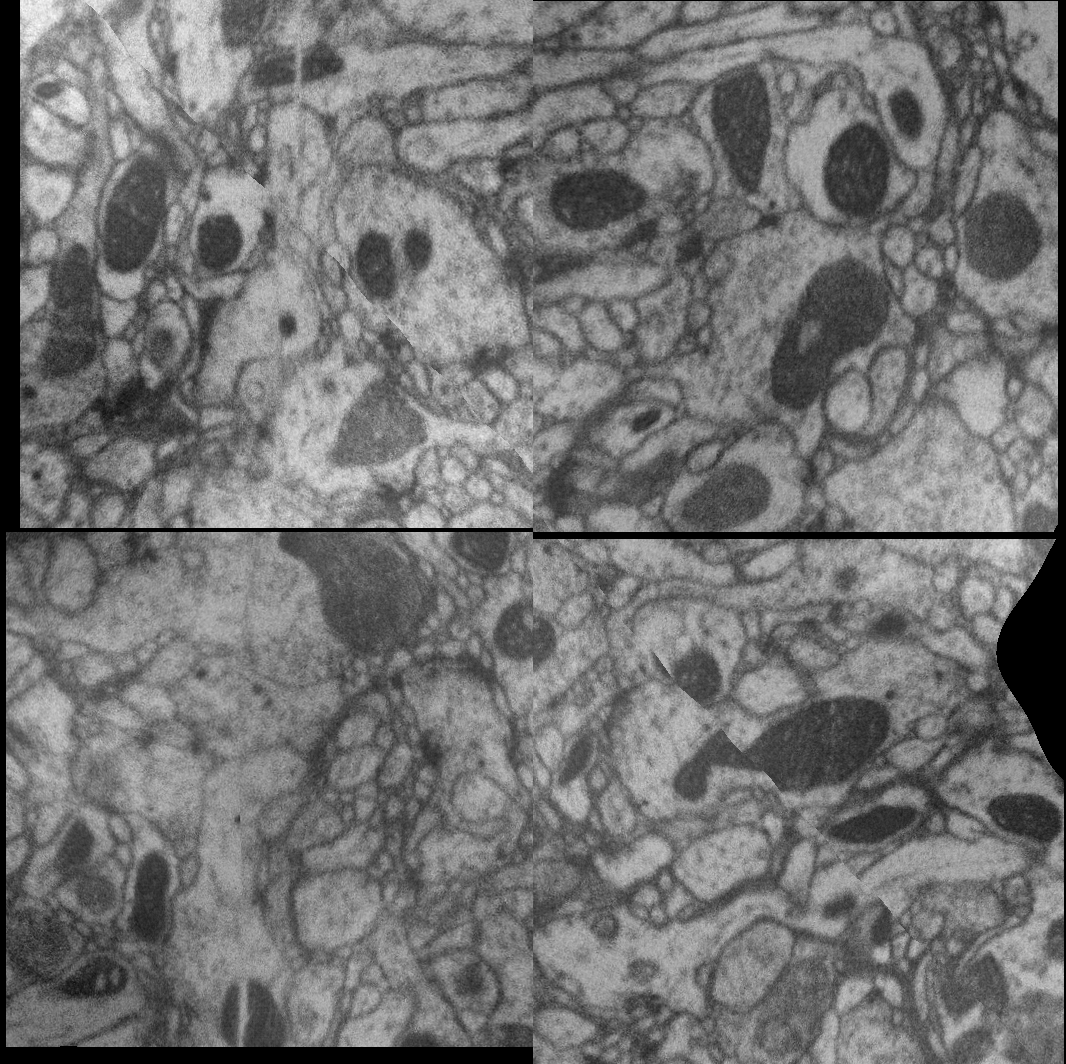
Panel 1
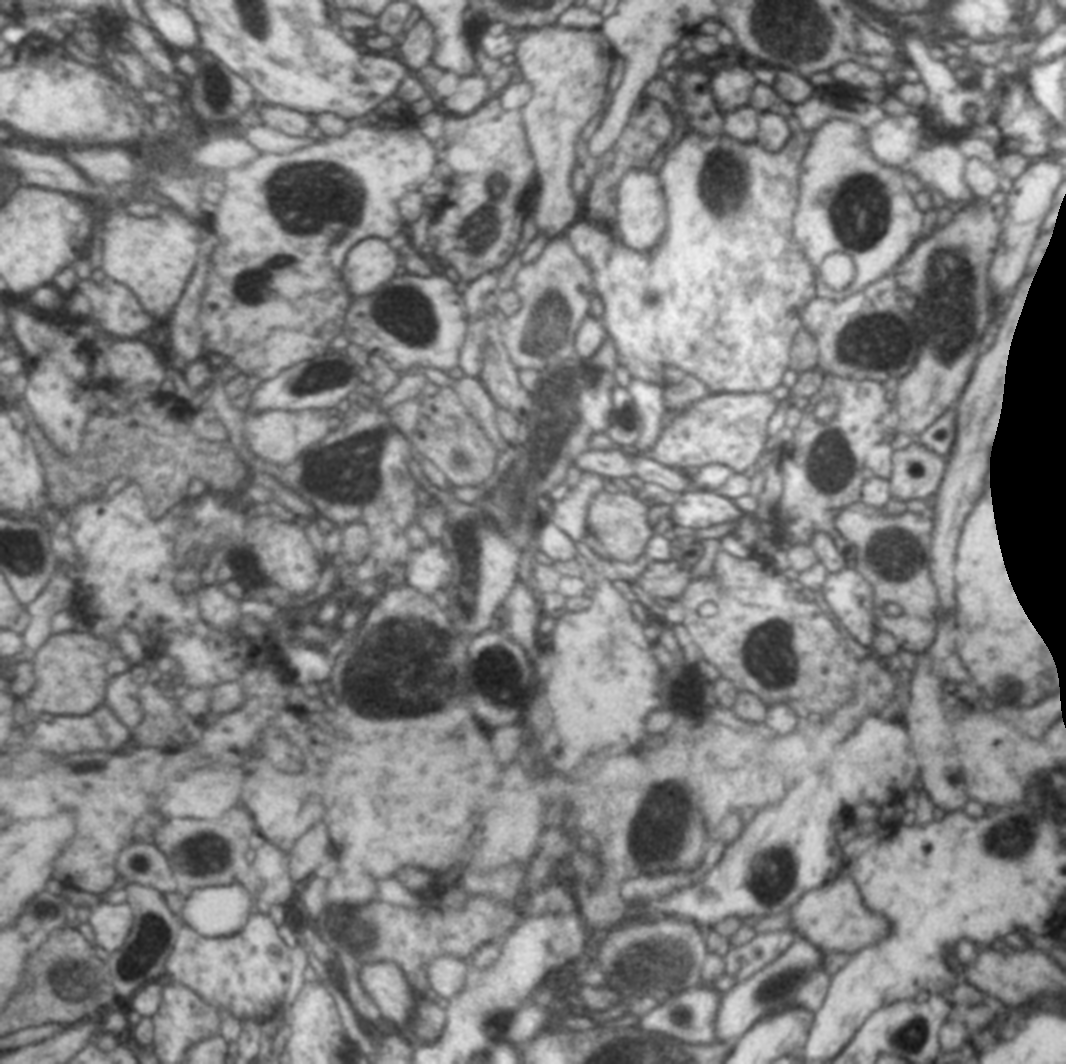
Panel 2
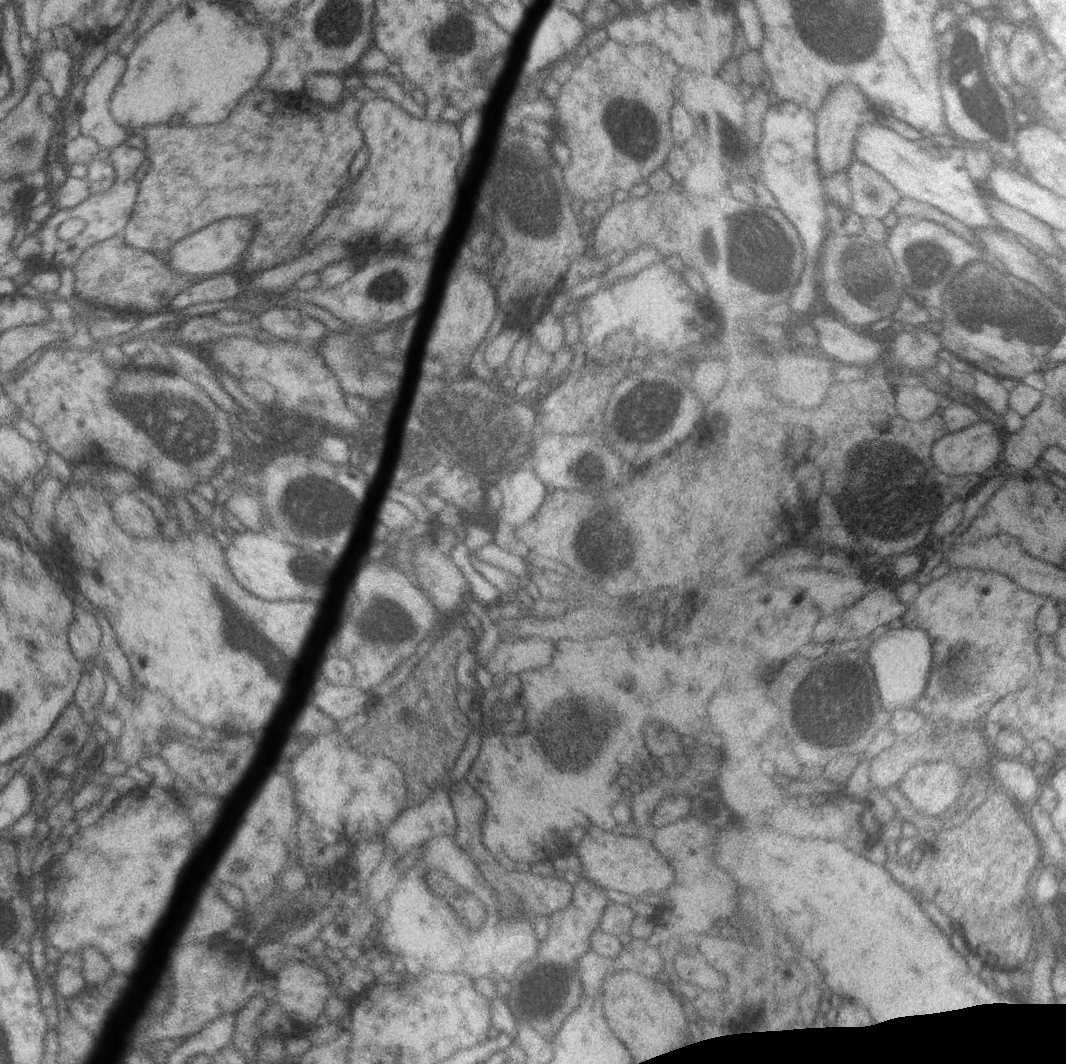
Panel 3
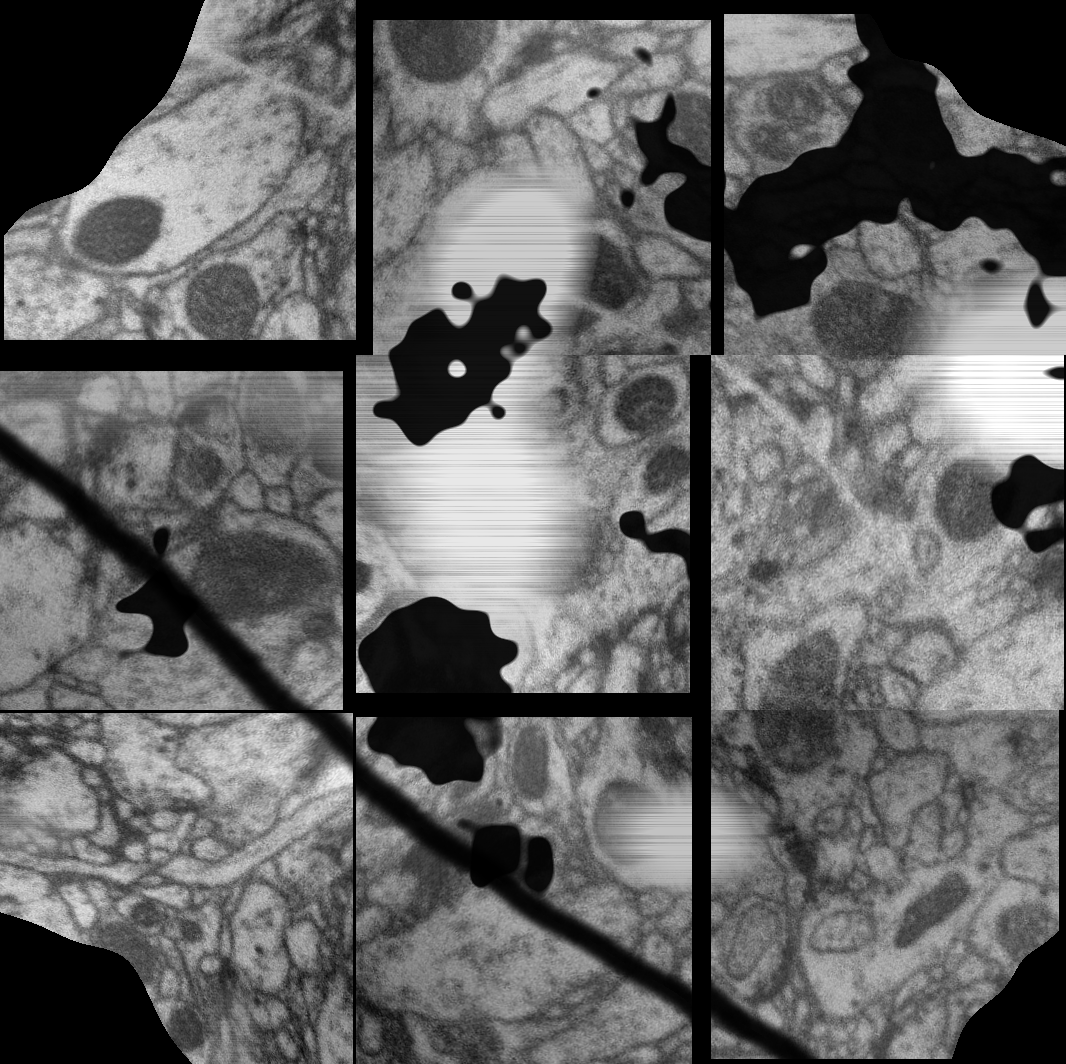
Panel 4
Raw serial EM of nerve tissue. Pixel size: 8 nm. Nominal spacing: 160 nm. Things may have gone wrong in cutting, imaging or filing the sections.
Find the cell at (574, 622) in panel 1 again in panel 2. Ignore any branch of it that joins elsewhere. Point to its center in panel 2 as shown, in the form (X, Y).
(403, 417)

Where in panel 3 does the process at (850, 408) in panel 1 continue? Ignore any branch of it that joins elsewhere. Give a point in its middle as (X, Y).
(208, 252)

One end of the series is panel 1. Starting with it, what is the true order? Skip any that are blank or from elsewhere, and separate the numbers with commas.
1, 2, 3, 4

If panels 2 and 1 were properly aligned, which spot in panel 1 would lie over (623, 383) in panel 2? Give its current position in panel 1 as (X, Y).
(684, 415)

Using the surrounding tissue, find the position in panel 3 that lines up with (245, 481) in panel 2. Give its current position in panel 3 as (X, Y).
(434, 655)

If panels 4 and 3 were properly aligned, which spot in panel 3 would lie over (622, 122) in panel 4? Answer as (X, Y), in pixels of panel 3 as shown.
(889, 215)

